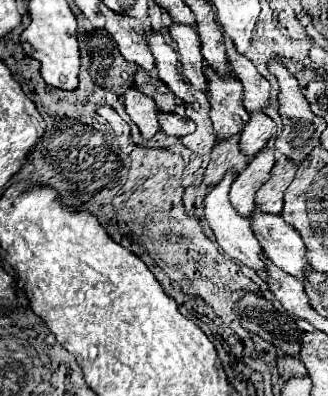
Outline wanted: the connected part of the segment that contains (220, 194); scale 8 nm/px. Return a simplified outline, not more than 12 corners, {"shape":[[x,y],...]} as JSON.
{"shape":[[233,170],[209,190],[203,206],[219,248],[261,274],[249,220],[231,206]]}

